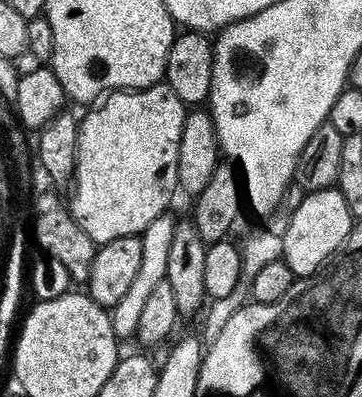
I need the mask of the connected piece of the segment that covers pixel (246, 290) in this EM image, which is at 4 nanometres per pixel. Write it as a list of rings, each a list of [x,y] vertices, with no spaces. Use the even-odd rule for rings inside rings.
[[[292,183],[276,211],[270,212],[265,218],[266,227],[256,228],[254,233],[249,235],[246,244],[244,242],[241,244],[241,269],[235,288],[226,297],[211,300],[203,314],[203,317],[205,317],[202,323],[202,331],[200,330],[203,348],[210,347],[220,337],[220,332],[227,325],[229,318],[252,301],[252,286],[256,279],[256,274],[260,273],[260,270],[264,269],[265,265],[277,263],[281,260],[284,249],[284,234],[287,233],[290,215],[303,201],[305,194],[306,192],[300,189],[298,184]]]

